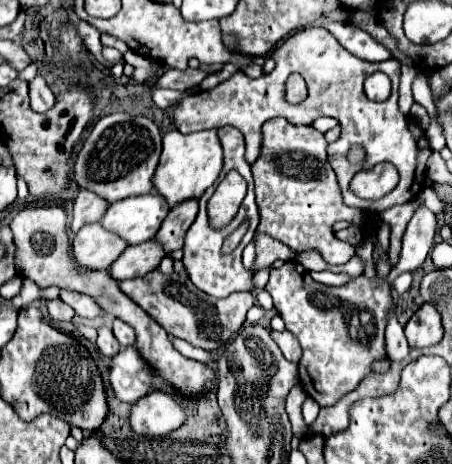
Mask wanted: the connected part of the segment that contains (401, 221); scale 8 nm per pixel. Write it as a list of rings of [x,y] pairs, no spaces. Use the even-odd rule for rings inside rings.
[[[414,199],[414,201],[408,201],[408,203],[404,203],[404,205],[396,205],[396,207],[384,211],[384,213],[380,215],[380,219],[382,219],[384,223],[388,223],[390,229],[392,229],[392,233],[390,233],[390,249],[388,249],[388,259],[390,259],[390,265],[392,265],[392,267],[394,267],[394,265],[398,263],[398,259],[400,259],[402,235],[404,235],[406,225],[408,225],[408,221],[410,221],[410,217],[412,217],[412,213],[414,213],[414,209],[416,209],[418,205],[422,205],[422,199]]]

